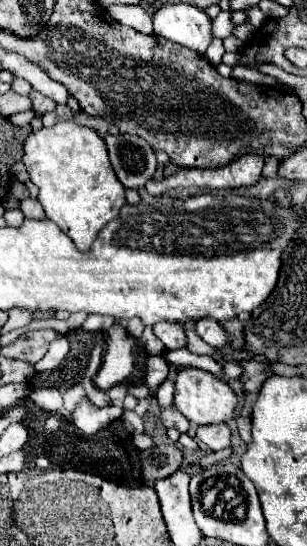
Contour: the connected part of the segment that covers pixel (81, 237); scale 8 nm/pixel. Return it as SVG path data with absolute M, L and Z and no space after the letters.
M61 121L53 127L31 131L23 143L23 163L31 181L39 187L39 201L47 219L55 221L81 251L91 247L103 225L125 205L125 187L117 181L109 163L107 145L103 137L89 127Z

